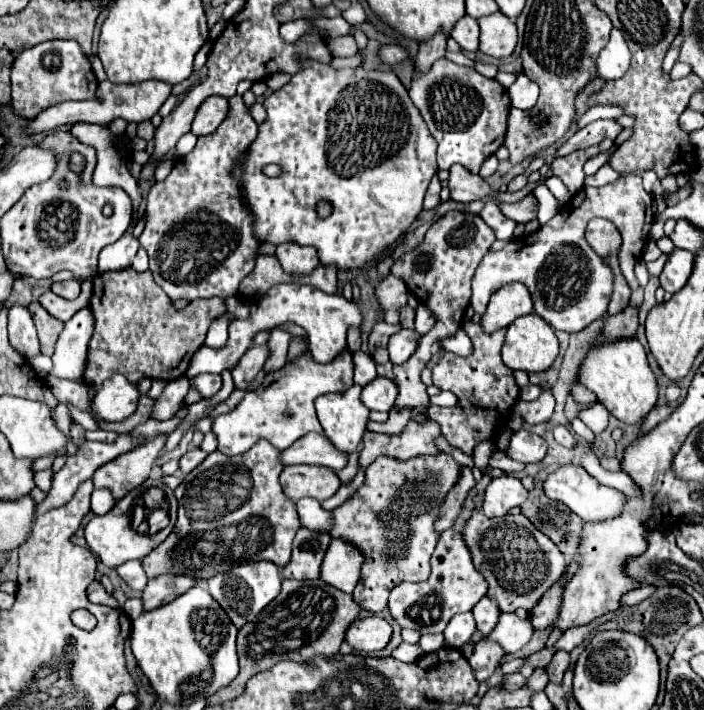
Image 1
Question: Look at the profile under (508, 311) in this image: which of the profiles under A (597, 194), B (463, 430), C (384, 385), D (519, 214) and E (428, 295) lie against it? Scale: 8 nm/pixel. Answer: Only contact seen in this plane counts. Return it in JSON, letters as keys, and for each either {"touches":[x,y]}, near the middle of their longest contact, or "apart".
{"A":{"touches":[503,286]},"B":{"touches":[490,332]},"C":"apart","D":"apart","E":"apart"}

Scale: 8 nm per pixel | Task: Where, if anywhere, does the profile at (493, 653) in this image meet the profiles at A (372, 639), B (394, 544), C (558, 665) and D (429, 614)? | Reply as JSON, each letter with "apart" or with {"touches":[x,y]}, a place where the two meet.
{"A":"apart","B":"apart","C":"apart","D":"apart"}

